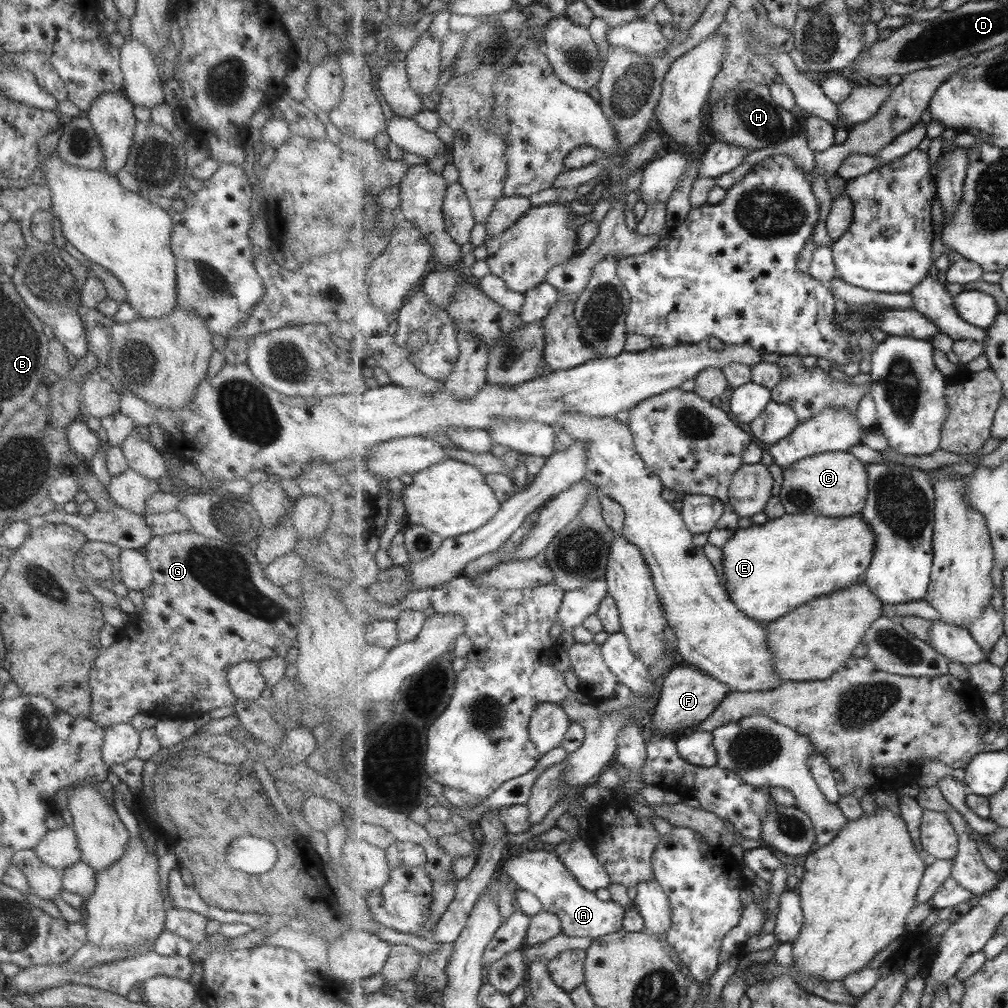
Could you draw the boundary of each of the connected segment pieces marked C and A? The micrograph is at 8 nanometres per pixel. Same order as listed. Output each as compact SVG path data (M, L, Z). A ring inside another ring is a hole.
M824 452L802 459L783 471L784 481L779 498L786 512L793 515L812 514L825 517L849 517L861 514L869 497L866 464L849 452Z
M511 848L501 869L513 879L518 889L539 897L543 911L557 914L563 924L562 932L566 936L590 936L594 941L624 929L628 907L619 906L617 902L610 900L599 900L595 892L581 886L555 851L543 848L536 851L530 848Z

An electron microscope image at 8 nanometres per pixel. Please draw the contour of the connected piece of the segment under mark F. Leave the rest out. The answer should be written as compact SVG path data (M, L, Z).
M675 667L664 677L662 691L652 716L653 730L659 730L663 734L674 735L679 730L688 730L707 720L714 710L725 701L731 690L725 682L719 682L699 669L689 667Z

